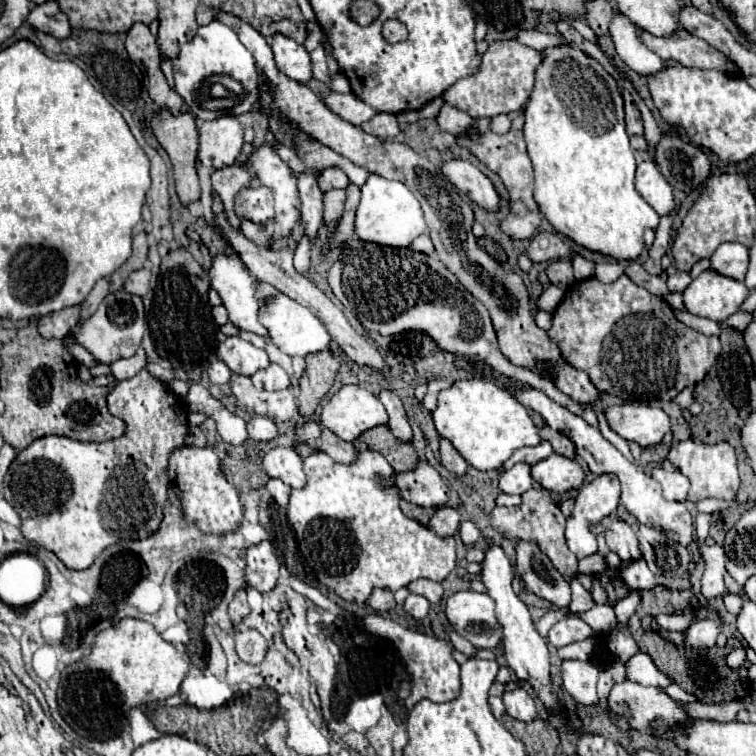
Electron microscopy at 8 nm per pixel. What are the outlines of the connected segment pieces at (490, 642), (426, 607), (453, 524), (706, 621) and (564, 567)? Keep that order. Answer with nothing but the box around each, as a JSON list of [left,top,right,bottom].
[[445,590,503,648],[405,594,431,618],[429,506,461,536],[685,616,721,648],[491,488,579,580]]

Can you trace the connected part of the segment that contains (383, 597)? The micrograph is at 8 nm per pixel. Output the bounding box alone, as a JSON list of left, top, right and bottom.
[367,588,395,612]

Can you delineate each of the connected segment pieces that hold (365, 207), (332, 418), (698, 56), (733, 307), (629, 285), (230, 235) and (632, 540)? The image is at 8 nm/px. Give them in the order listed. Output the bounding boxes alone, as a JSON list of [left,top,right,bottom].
[[355,174,427,248],[321,386,389,442],[639,30,735,72],[683,270,749,322],[547,274,721,402],[213,192,385,370],[593,516,641,560]]

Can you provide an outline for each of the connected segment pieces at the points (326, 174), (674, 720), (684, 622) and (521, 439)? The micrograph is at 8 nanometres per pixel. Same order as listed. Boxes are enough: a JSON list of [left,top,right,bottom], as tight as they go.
[[319,168,349,192],[607,680,693,736],[657,610,697,630],[433,378,541,470]]

